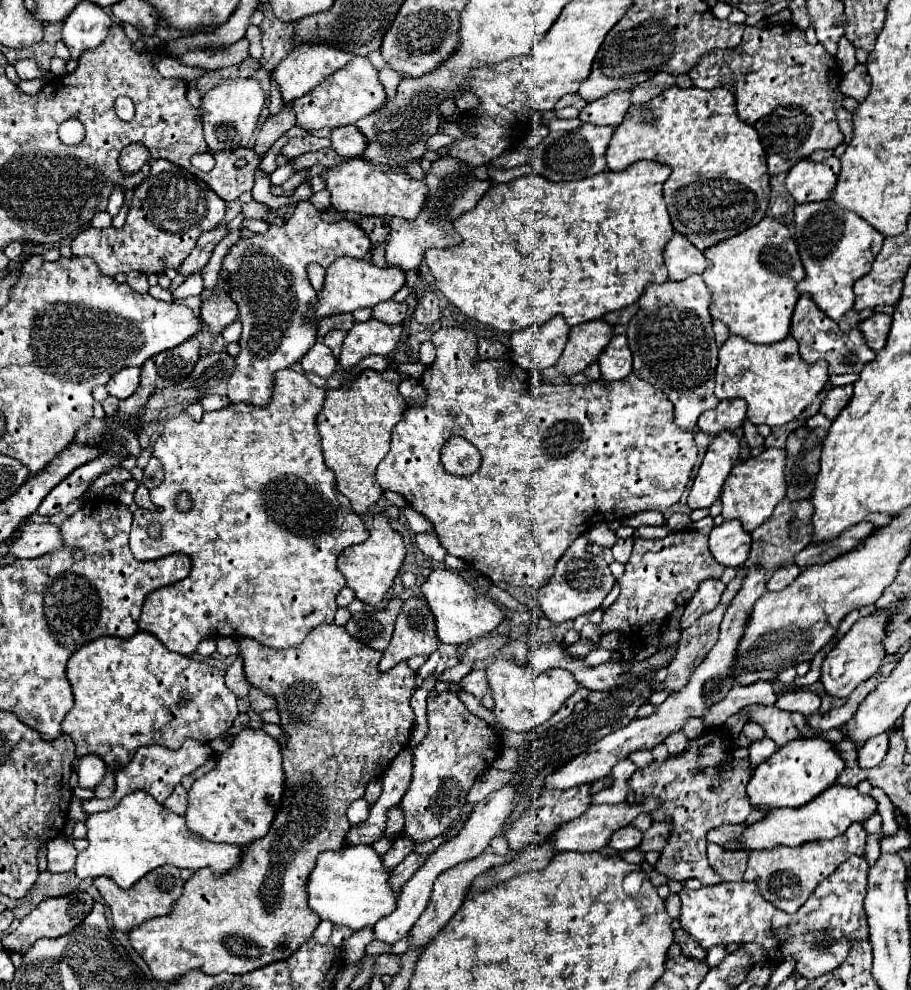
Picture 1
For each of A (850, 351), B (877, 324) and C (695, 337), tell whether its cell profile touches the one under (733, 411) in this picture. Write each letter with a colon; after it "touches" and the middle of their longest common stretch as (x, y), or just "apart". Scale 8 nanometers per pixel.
A: apart
B: apart
C: touches (703, 412)

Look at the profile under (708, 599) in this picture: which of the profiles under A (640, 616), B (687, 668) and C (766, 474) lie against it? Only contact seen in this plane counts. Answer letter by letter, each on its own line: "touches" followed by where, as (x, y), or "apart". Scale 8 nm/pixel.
A: touches (700, 583)
B: touches (707, 612)
C: apart

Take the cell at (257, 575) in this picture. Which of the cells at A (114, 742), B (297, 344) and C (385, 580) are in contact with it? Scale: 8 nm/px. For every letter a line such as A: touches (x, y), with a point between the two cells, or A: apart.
A: touches (163, 643)
B: touches (269, 394)
C: touches (342, 551)

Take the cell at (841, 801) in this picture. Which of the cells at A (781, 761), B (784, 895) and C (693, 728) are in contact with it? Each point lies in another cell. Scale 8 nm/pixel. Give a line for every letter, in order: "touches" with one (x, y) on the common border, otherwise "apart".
A: touches (808, 801)
B: touches (809, 840)
C: apart

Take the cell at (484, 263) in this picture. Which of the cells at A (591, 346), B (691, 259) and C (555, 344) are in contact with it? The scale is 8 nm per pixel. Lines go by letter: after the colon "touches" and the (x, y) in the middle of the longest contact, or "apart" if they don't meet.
A: touches (586, 322)
B: touches (663, 257)
C: touches (543, 322)

